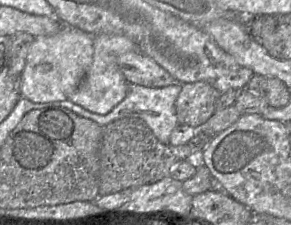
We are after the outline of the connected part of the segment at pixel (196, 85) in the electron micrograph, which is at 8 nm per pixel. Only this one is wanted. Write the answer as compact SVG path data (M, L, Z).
M205 81L181 84L175 102L179 125L200 128L217 110L221 93Z

